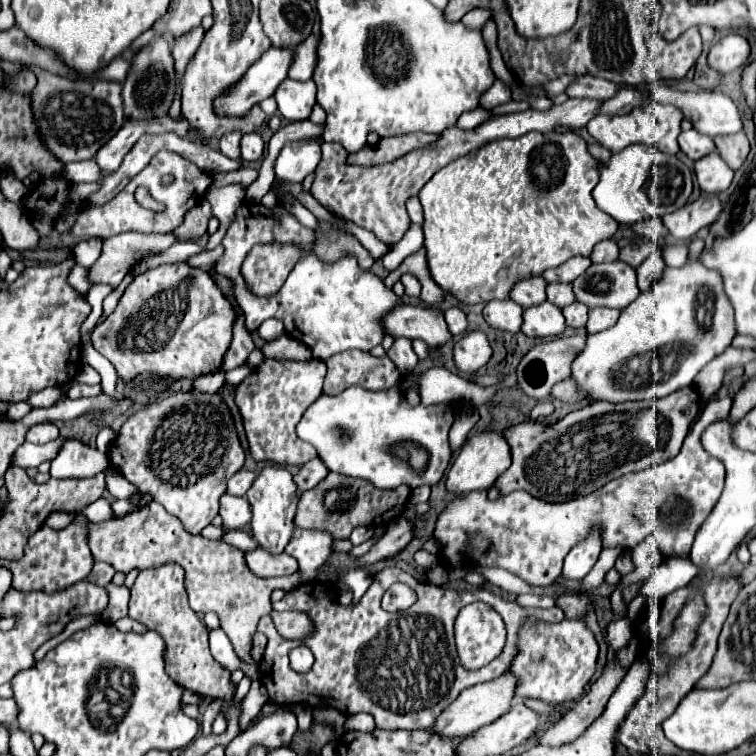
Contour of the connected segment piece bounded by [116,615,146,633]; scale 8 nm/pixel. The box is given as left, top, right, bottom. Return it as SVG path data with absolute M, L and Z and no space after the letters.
M126 615L126 617L122 617L122 619L118 619L116 627L118 627L120 631L136 631L136 633L144 633L144 631L146 631L146 627L142 627L138 621L130 619L128 615Z

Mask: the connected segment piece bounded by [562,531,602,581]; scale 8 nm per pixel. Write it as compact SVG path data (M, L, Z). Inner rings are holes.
M594 531L588 539L584 539L582 543L578 543L564 559L564 567L562 567L562 577L570 579L570 581L580 581L584 579L584 575L594 567L594 563L598 561L598 555L602 551L602 543L598 537L598 531Z

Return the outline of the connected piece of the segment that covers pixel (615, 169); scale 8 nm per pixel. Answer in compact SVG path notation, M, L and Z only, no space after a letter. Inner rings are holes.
M630 145L624 151L614 153L610 161L604 163L600 183L592 191L596 205L618 223L626 225L646 217L662 217L666 213L674 213L686 205L690 193L692 175L688 167L678 157L666 155L648 145Z

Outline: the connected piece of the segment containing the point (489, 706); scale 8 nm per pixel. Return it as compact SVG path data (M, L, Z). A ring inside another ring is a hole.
M506 673L506 675L500 675L498 679L490 679L486 683L478 683L474 687L462 691L458 695L458 699L452 701L442 711L442 715L434 723L434 731L444 737L460 737L460 735L470 735L472 731L478 731L480 727L496 721L510 709L516 687L518 687L518 677L514 673Z

